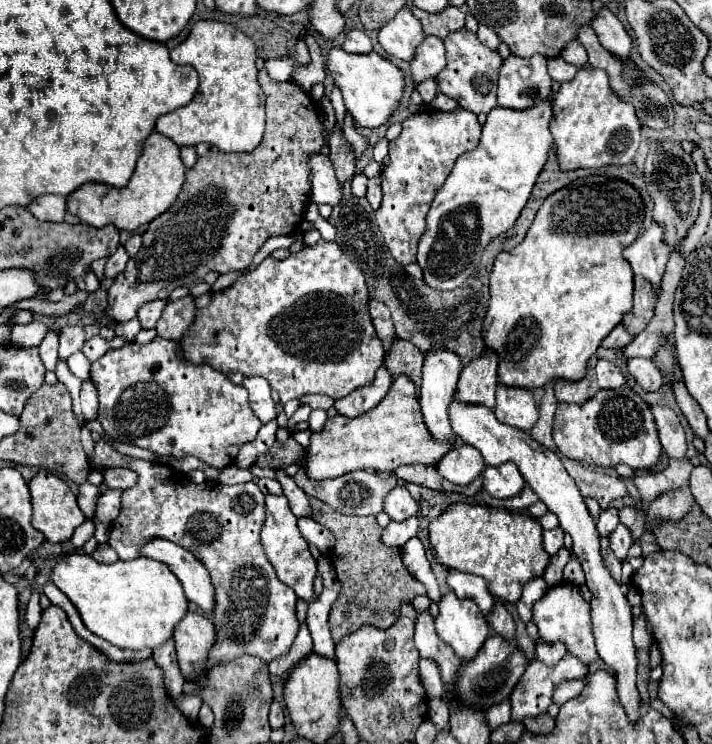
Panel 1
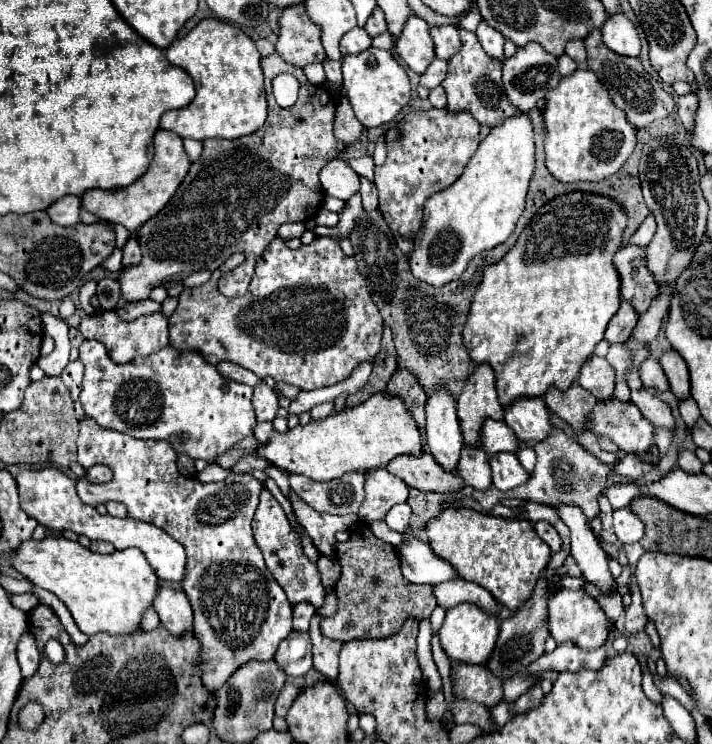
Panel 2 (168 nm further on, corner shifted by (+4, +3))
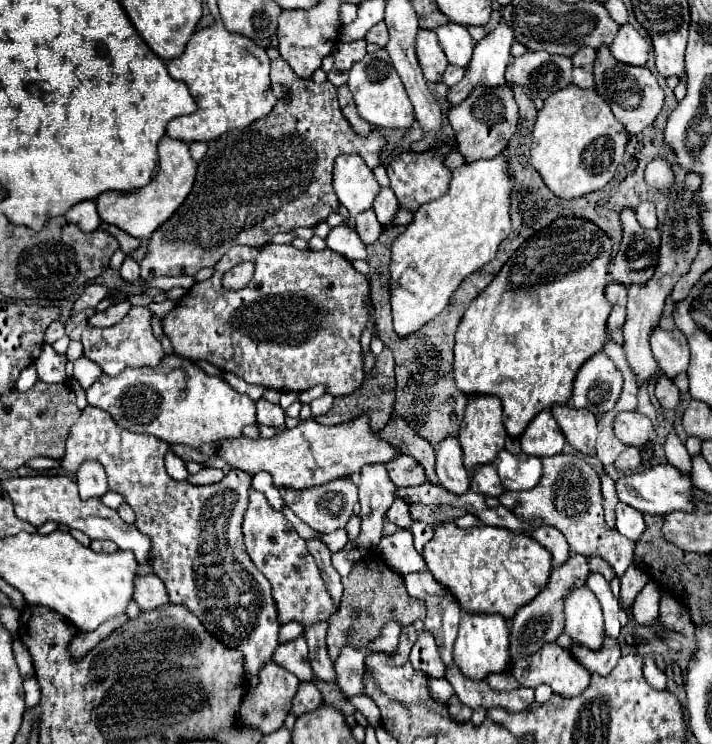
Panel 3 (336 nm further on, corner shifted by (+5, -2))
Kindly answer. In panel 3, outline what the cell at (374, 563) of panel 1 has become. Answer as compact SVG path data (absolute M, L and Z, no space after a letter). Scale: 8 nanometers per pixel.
M378 555L376 559L358 561L348 577L342 579L344 583L344 595L340 601L340 609L330 617L328 621L328 635L326 645L332 659L338 659L342 647L366 647L370 641L374 641L382 627L396 619L404 627L412 625L418 617L426 617L426 607L420 599L412 599L404 587L402 577L392 571Z

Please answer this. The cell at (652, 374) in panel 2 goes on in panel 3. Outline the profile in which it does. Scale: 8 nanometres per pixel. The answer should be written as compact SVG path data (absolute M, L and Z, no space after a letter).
M666 375L658 377L656 383L656 397L660 401L660 405L664 409L676 409L680 405L680 391L678 387L672 383L672 379L668 379Z

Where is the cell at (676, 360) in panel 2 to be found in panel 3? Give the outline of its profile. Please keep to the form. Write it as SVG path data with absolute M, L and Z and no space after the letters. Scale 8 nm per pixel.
M654 327L650 335L650 347L654 359L668 379L674 379L678 373L686 371L690 361L690 349L682 331L666 331L662 327Z

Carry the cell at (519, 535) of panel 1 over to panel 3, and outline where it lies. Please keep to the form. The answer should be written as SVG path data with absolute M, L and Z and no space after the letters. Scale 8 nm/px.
M444 523L436 527L434 537L424 545L424 561L434 579L454 595L462 611L500 613L504 619L512 619L520 607L530 603L548 585L548 575L552 571L552 555L530 535L490 525L460 529L454 523Z

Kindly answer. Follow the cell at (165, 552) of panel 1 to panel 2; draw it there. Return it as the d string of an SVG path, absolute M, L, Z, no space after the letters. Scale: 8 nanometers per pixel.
M45 468L45 470L23 470L15 476L17 486L19 486L19 500L21 508L35 518L41 526L53 532L63 532L63 530L73 530L75 534L85 534L89 540L107 540L111 542L117 550L127 550L127 548L139 548L147 562L155 568L159 580L167 582L177 582L181 584L185 578L185 566L187 566L187 554L185 548L165 534L161 528L153 524L145 524L139 520L131 518L113 518L113 516L99 516L95 508L85 506L77 492L75 492L75 482L67 478L61 470L57 468Z

